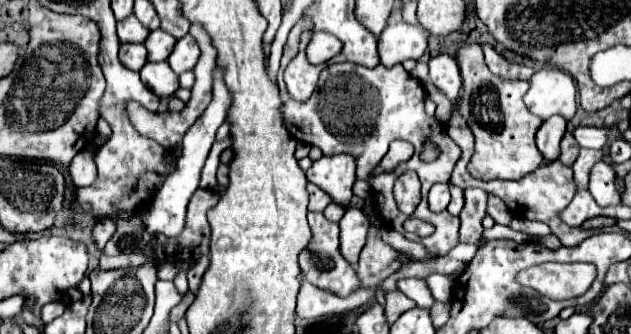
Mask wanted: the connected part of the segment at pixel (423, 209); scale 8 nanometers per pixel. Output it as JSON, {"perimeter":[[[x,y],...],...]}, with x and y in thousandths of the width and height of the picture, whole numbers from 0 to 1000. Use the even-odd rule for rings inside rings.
{"perimeter":[[[483,54],[464,78],[464,90],[458,96],[452,150],[448,150],[445,210],[439,225],[442,281],[448,299],[445,341],[448,341],[448,365],[458,389],[458,401],[480,431],[509,443],[512,461],[537,461],[537,455],[559,461],[566,473],[566,533],[575,533],[588,551],[588,563],[594,575],[591,587],[604,611],[601,635],[607,641],[604,647],[607,671],[635,695],[645,719],[670,731],[686,766],[705,766],[718,737],[727,731],[727,653],[715,647],[712,635],[683,635],[677,617],[677,575],[693,545],[712,545],[715,509],[718,509],[721,485],[727,479],[731,449],[708,407],[705,377],[699,365],[693,365],[689,353],[677,347],[677,335],[670,329],[667,246],[661,246],[635,192],[626,192],[623,204],[610,204],[604,192],[594,204],[550,192],[550,204],[521,204],[521,228],[509,228],[506,275],[499,275],[490,305],[471,311],[458,293],[458,281],[452,269],[448,222],[455,192],[471,162],[471,126],[474,126],[477,96],[490,90],[490,84],[493,84],[493,66],[487,66]],[[512,269],[515,269],[515,281],[512,281]],[[677,413],[683,413],[683,425],[689,425],[689,437],[696,437],[696,449],[702,449],[702,461],[696,461],[696,473],[689,473],[689,485],[664,485],[664,449],[670,449],[670,425],[677,425]],[[620,419],[651,425],[658,437],[655,473],[648,485],[635,491],[626,515],[588,527],[591,503],[613,461]],[[645,509],[658,509],[667,539],[667,557],[670,557],[670,599],[661,617],[661,629],[655,635],[655,653],[670,653],[670,659],[689,671],[689,695],[677,713],[667,713],[667,707],[658,707],[658,701],[648,701],[639,689],[639,665],[645,659],[645,647],[629,623],[629,605],[623,587],[623,551]]]}

